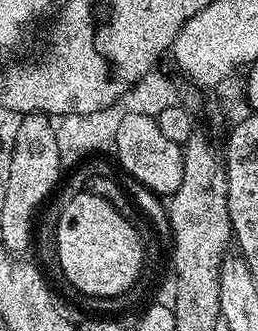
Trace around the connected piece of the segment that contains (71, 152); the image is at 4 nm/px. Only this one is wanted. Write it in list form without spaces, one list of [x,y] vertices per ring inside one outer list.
[[[159,70],[146,73],[114,102],[109,108],[97,112],[71,113],[50,115],[53,134],[57,141],[58,155],[61,156],[64,167],[70,168],[89,154],[114,153],[116,146],[115,134],[126,115],[149,115],[155,117],[162,109],[171,108],[180,103],[176,86]]]

